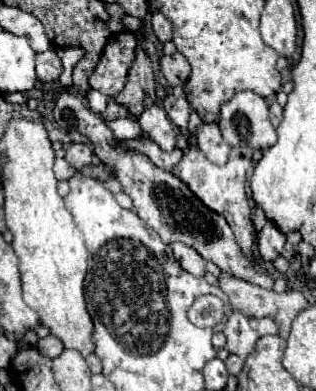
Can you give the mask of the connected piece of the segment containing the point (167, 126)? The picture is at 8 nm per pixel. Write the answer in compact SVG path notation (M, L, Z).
M151 105L147 107L141 115L139 115L139 125L141 129L165 151L173 151L175 149L175 127L169 121L167 113L163 107Z

